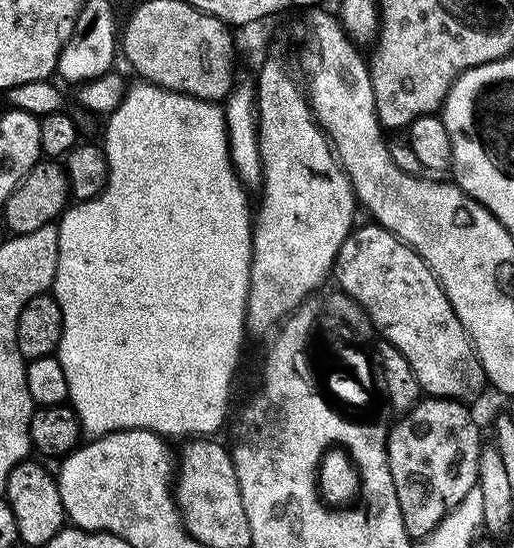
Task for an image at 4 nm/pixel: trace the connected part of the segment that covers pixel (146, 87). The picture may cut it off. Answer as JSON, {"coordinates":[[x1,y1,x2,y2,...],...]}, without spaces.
{"coordinates":[[138,80,127,89,122,103,105,119,106,163,110,171,106,186,96,198,71,205,57,219,58,263,52,287,52,297,60,304,62,335,56,351,58,362,68,376,69,405,82,422,86,436,114,434,117,430,151,430,167,439,189,439,191,436,214,436,226,418,230,406,230,385,242,358,242,341,248,335,246,301,250,295,250,261,254,258,252,237,252,206,246,203,246,190,230,163,230,138,226,116,221,105,193,98,191,94,178,94,163,86,153,86]]}

